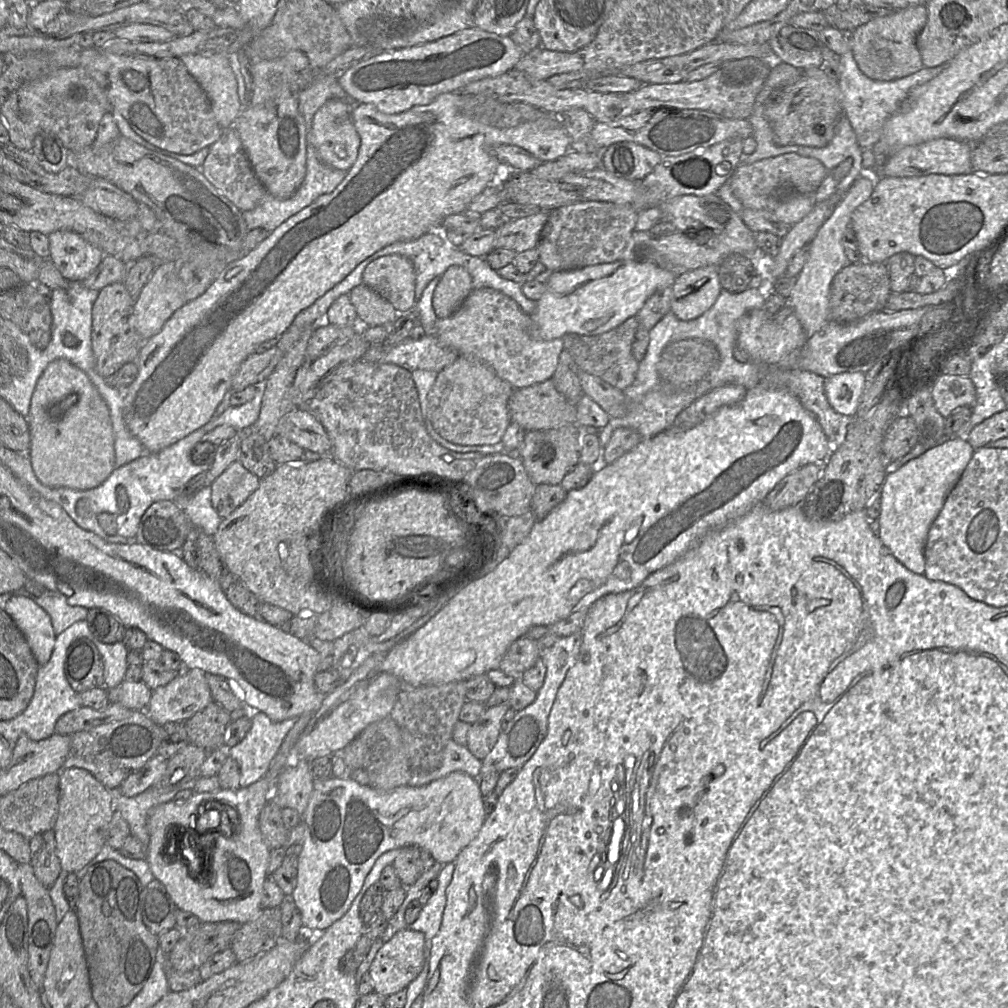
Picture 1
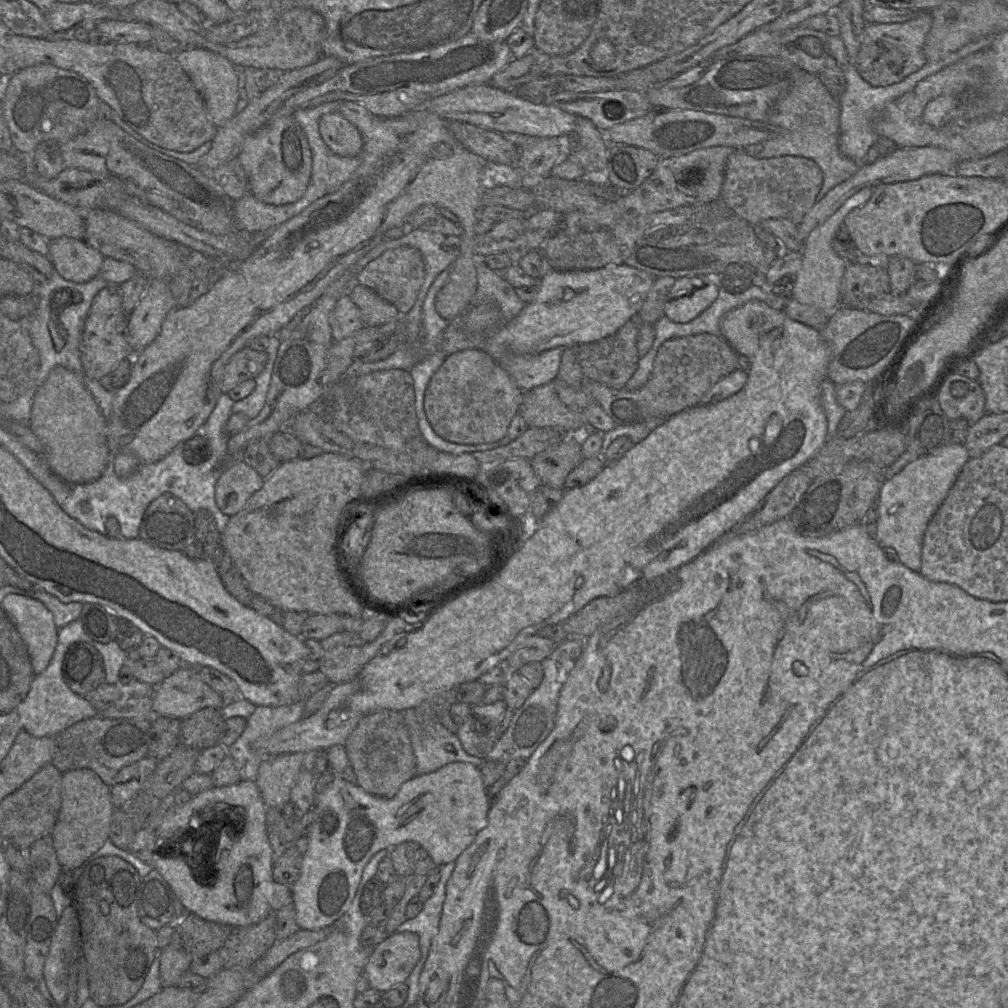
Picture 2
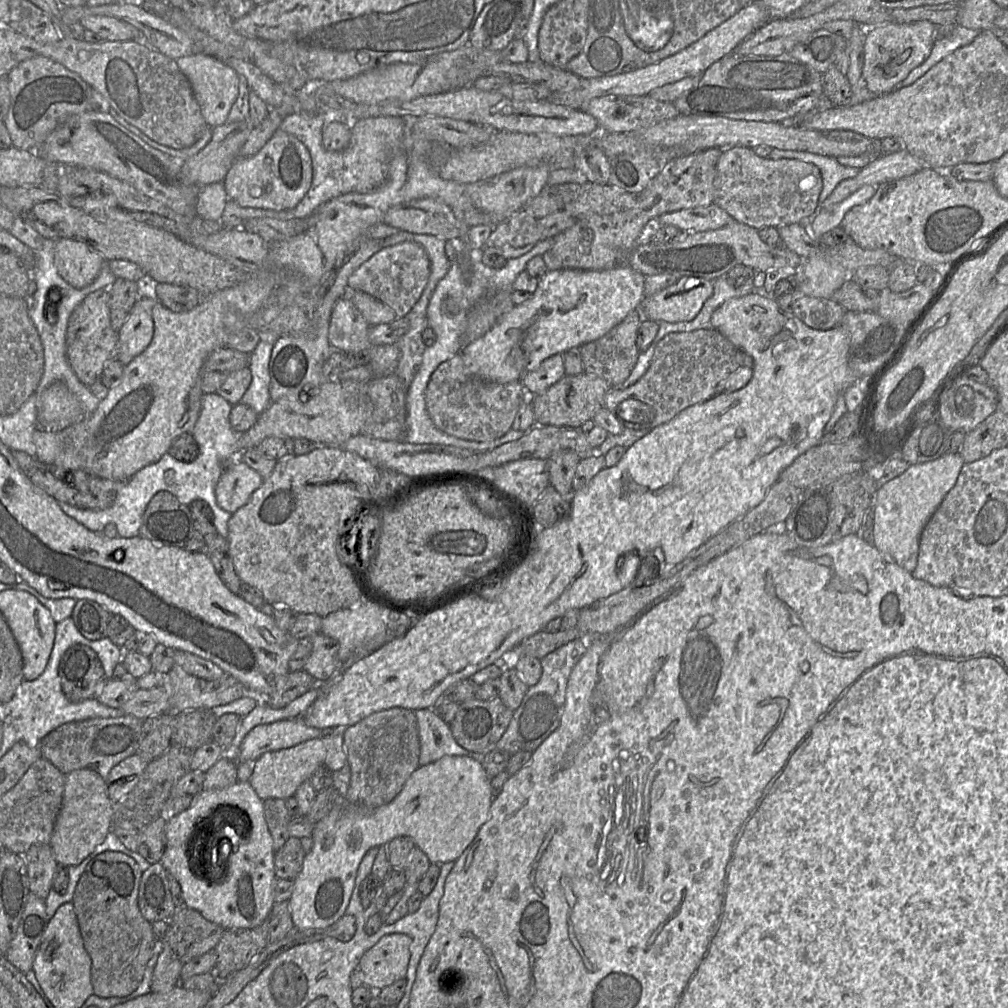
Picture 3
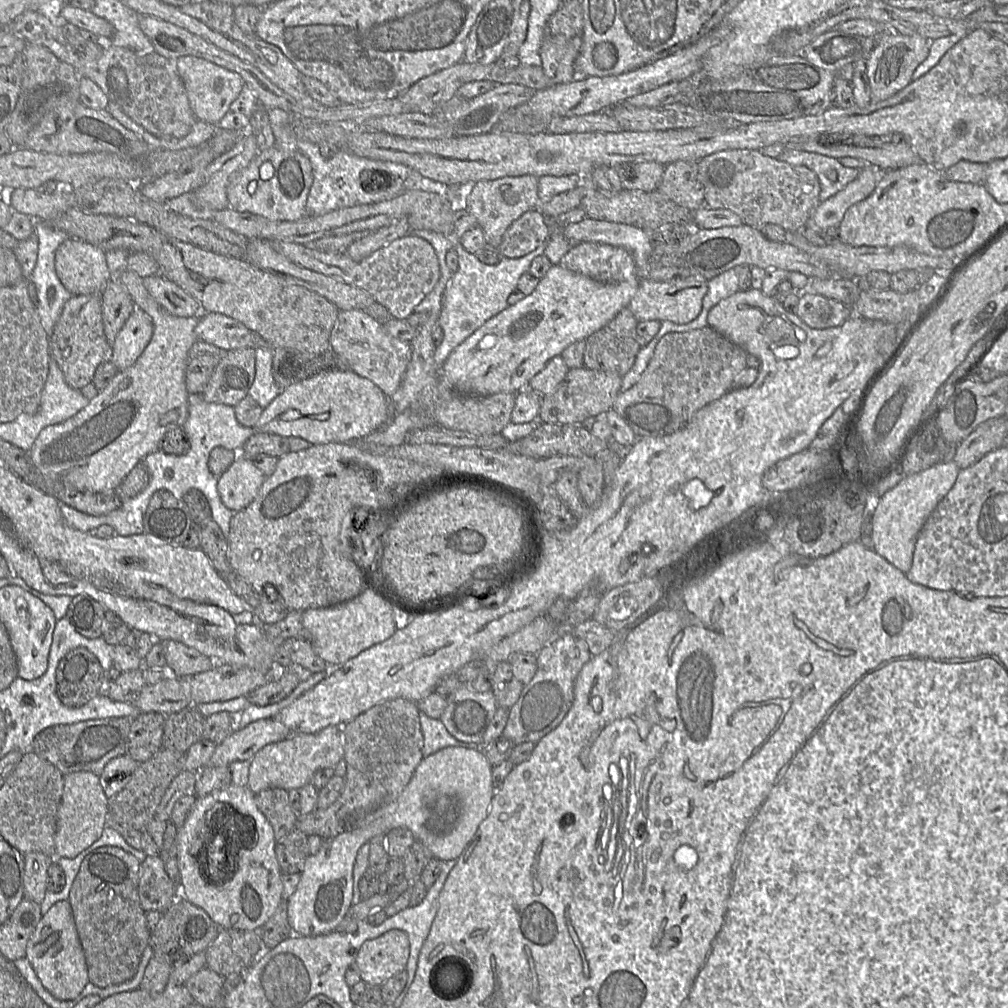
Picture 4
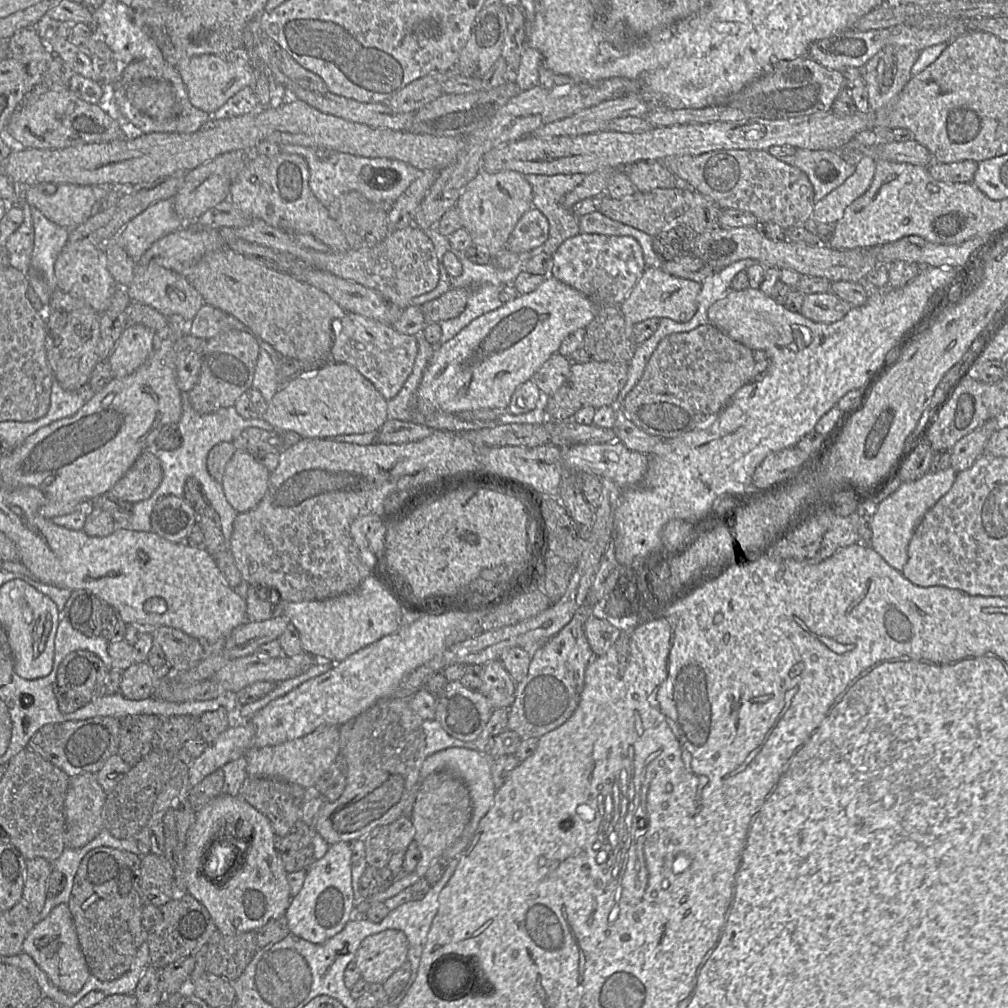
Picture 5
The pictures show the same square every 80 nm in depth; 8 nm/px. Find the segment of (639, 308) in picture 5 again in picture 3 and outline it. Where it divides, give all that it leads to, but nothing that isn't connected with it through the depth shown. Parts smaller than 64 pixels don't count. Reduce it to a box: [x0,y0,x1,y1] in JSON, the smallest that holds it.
[640,277,712,323]

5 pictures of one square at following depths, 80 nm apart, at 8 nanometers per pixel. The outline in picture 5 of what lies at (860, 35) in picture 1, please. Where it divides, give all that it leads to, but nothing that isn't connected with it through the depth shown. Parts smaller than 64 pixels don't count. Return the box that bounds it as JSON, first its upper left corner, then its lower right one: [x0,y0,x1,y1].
[862,45,920,110]

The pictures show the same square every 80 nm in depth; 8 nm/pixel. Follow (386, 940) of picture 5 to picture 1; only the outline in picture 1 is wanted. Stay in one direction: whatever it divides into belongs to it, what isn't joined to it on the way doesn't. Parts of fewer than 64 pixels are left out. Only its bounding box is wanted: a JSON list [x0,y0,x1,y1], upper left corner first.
[368,927,425,997]

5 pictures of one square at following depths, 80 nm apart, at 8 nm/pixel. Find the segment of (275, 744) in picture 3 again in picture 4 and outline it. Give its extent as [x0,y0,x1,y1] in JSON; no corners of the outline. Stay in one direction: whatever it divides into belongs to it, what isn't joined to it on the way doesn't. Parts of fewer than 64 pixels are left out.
[207,719,292,766]

